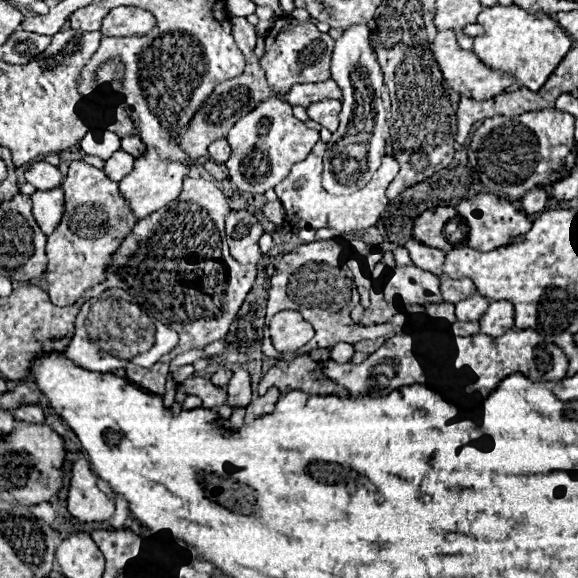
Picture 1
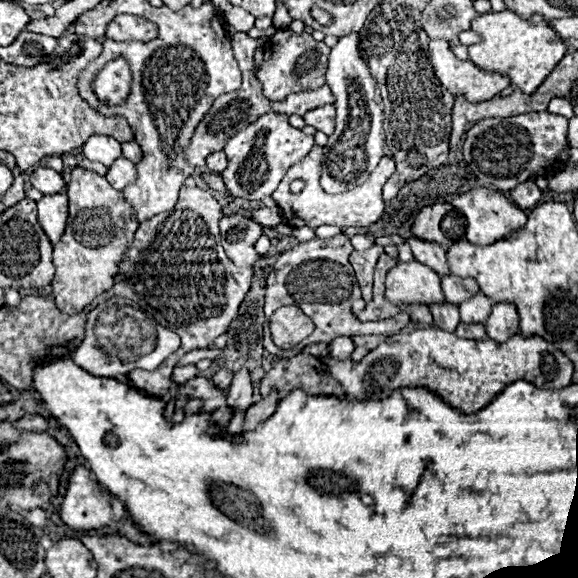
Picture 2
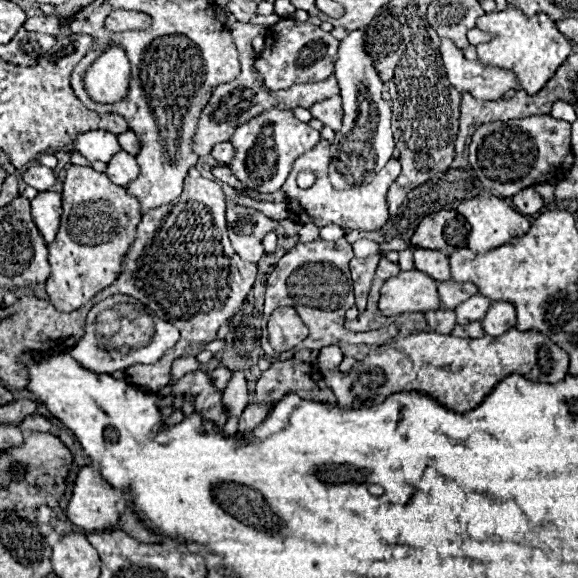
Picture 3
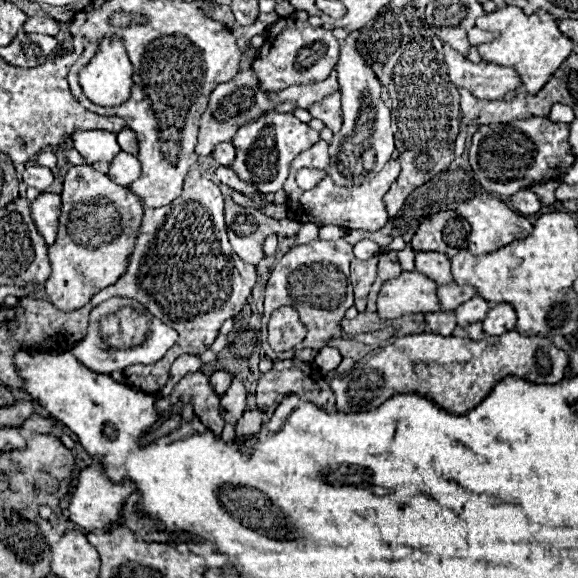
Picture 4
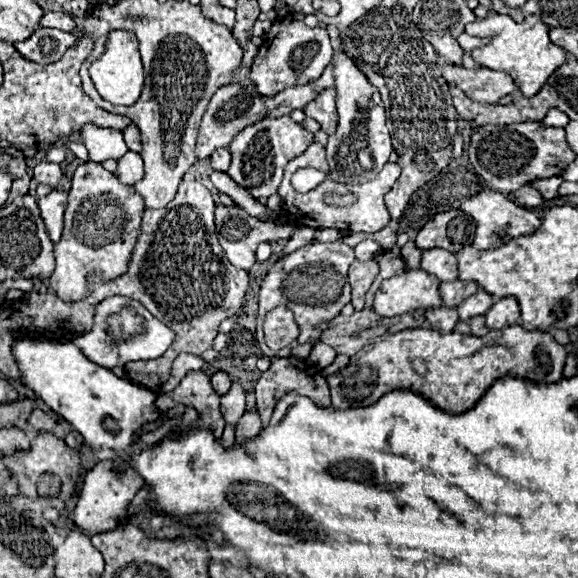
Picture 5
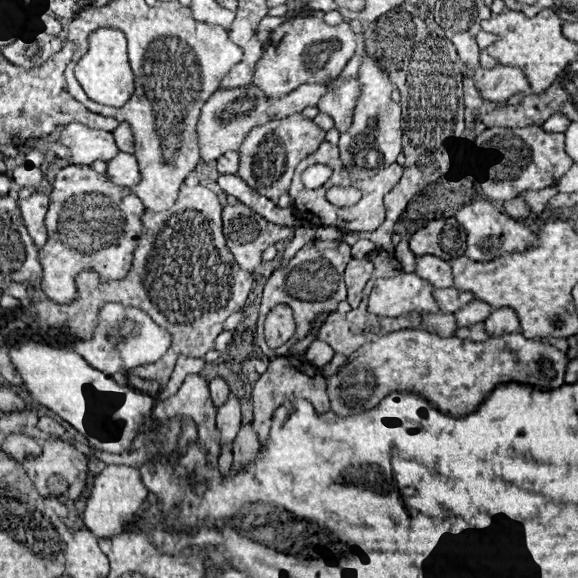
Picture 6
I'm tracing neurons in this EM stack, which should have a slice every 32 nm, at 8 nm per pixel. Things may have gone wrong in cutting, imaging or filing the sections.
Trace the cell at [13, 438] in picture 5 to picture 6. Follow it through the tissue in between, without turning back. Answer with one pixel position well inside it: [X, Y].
[18, 446]

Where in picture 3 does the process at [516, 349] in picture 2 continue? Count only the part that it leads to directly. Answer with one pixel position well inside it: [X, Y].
[459, 373]

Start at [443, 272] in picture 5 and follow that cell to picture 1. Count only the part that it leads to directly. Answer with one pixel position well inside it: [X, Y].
[431, 259]

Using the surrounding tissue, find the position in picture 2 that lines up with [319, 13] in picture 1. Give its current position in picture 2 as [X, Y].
[315, 22]

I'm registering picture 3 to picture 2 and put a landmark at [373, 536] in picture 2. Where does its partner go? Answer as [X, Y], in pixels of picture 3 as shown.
[380, 523]

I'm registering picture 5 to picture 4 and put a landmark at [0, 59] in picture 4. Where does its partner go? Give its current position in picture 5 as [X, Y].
[17, 53]

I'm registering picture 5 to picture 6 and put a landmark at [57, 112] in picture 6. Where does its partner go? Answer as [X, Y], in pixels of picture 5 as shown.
[73, 110]

